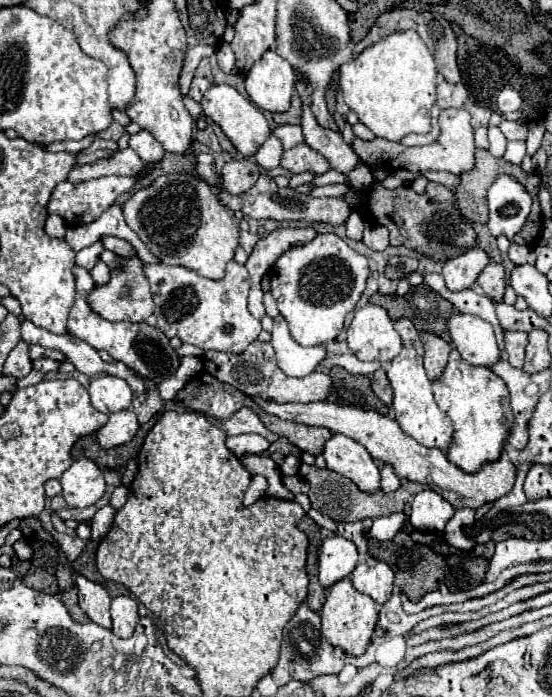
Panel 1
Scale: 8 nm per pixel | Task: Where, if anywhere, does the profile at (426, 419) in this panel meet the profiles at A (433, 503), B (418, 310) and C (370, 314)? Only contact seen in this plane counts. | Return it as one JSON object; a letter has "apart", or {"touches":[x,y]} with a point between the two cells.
{"A":"apart","B":{"touches":[409,319]},"C":{"touches":[400,338]}}

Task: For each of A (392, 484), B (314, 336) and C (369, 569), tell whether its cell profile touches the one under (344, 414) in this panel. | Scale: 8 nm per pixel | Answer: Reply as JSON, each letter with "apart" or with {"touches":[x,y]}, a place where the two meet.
{"A":{"touches":[393,469]},"B":"apart","C":"apart"}

